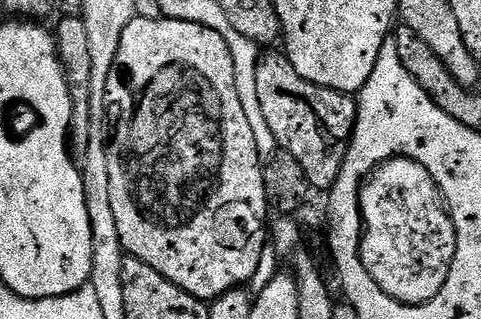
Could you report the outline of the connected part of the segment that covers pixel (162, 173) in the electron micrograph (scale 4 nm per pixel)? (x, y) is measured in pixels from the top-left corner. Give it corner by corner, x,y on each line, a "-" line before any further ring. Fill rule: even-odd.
134,17
129,27
125,27
125,35
121,35
121,47
117,47
117,59
109,71
105,116
109,122
109,195
124,254
141,259
141,263
149,263
153,271
161,271
161,275
165,275
169,283
189,291
189,295
193,295
198,301
210,303
216,297
225,295
225,291
246,286
246,281
253,280
263,261
263,252
269,249
269,206
263,182
265,165
257,155
257,143
253,139
253,127
249,127
245,107
241,107
235,64
227,40
217,35
217,31
206,29
197,23
169,21
163,17

